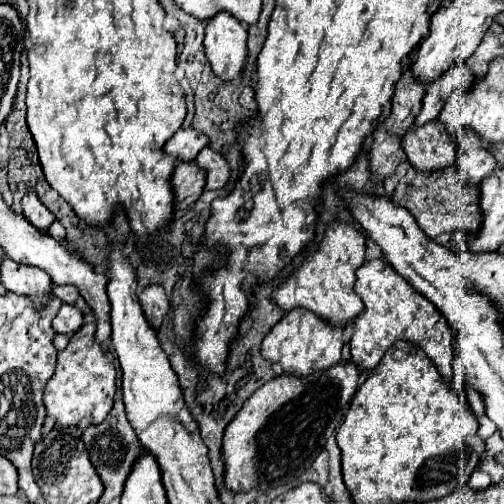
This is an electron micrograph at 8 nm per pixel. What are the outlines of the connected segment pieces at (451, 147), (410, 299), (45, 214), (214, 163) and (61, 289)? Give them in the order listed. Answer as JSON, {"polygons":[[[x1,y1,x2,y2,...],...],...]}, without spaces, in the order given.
{"polygons":[[[436,120,428,126,424,124,424,128,410,128,402,148,418,172,436,172,456,162,456,144,448,140,448,134]],[[370,260,356,272,354,292,364,302,364,312,354,320,354,336,350,342,352,362,362,370,372,370,382,360,386,350,394,346,396,340,406,340,420,346,428,358,436,364,440,376,452,386,454,372,454,336,448,320,440,310,422,294,418,294,386,260]],[[28,192,22,198,22,214,42,232,48,230,48,226,54,222,52,212,42,204,42,200,36,196,36,192]],[[202,148,200,154,196,156,194,164,206,172,206,188,208,190,218,190,222,188,228,178,230,178,230,166,224,160,224,156,220,156,218,152,214,152,212,148]],[[70,284,70,286,54,286,54,288,52,288,52,294,56,294,62,302,80,308,82,314,90,314,90,308,86,306,86,302,84,302,84,298,80,296,80,292,76,290,76,286,72,286,72,284]]]}

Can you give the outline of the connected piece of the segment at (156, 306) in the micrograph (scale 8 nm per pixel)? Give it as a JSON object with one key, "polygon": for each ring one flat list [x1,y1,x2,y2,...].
{"polygon":[[152,284,140,292,138,300,140,300,140,306,142,306,144,316,150,322,150,326,158,328,162,324,164,314,168,312,168,296,166,296,164,288,160,284]]}

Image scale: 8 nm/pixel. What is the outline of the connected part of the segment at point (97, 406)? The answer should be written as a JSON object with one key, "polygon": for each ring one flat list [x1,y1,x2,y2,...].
{"polygon":[[84,324,68,342,64,350,58,352,58,364,54,376,48,380,44,390,46,416,56,422,56,426,78,426,80,420,88,418,90,424,100,424,114,402,114,356,104,352,100,344,94,342,96,324]]}

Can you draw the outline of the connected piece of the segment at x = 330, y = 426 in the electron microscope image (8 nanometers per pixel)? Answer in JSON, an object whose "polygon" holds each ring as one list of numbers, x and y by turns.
{"polygon":[[344,362,318,372,318,376,310,376,310,382,296,376,278,376,258,388,224,432,224,486,232,492,248,492,260,488,260,484,262,490,270,490,280,484,290,484,292,472,296,480,324,450,326,438,342,424,356,390,358,368]]}

